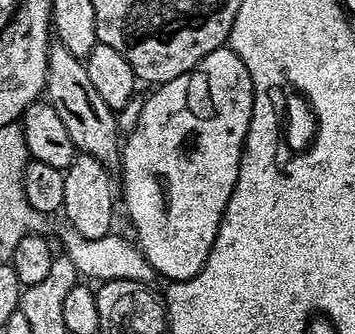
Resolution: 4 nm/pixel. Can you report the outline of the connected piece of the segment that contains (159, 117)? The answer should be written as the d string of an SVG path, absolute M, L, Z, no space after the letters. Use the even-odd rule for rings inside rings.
M224 46L213 50L213 54L205 54L205 58L201 58L201 62L197 62L197 66L193 66L193 70L189 70L185 74L181 74L181 78L173 78L169 82L158 85L154 89L155 92L150 97L149 95L143 101L143 109L141 110L141 118L137 118L137 126L133 130L133 134L129 134L125 137L121 144L121 173L123 172L123 196L121 192L121 200L127 203L127 216L131 219L131 224L135 227L134 239L137 241L137 247L143 252L143 256L149 262L149 266L153 266L153 270L160 277L164 276L164 281L174 282L176 280L188 280L193 278L201 270L201 266L205 266L205 262L209 258L209 250L213 250L213 242L217 238L217 230L219 229L219 223L221 218L225 214L225 206L229 206L229 198L233 194L233 186L237 186L237 174L239 173L239 167L241 166L241 154L243 153L243 143L247 137L247 131L249 130L249 118L253 114L253 102L255 101L255 87L251 81L251 75L249 70L245 66L245 62L241 62L241 58L235 53L229 46Z

